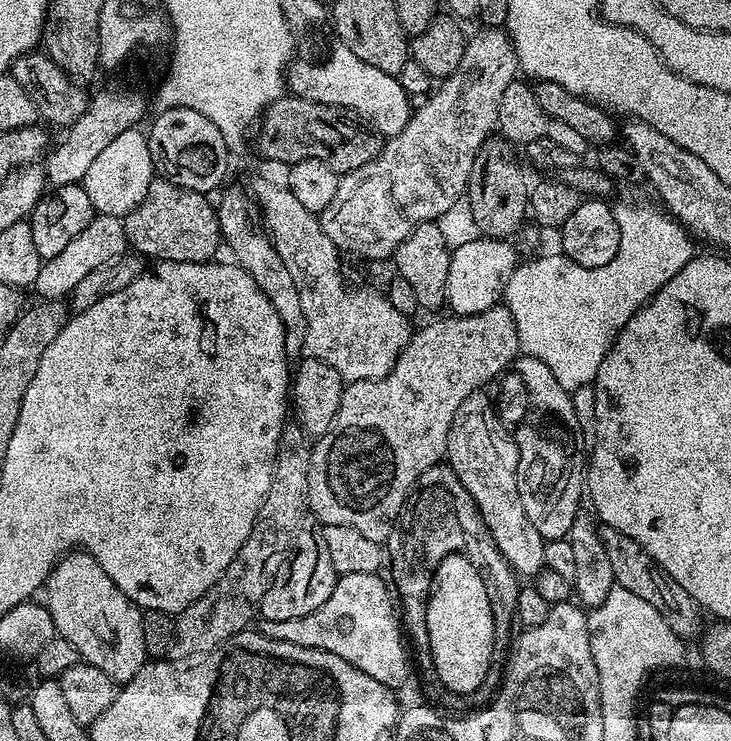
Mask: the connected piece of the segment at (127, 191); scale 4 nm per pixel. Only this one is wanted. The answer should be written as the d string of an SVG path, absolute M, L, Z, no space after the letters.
M134 127L118 134L118 138L114 138L110 146L105 146L98 158L94 158L90 170L86 170L82 183L97 213L123 218L139 206L142 198L146 198L154 179L154 161L148 137L140 131L139 127Z

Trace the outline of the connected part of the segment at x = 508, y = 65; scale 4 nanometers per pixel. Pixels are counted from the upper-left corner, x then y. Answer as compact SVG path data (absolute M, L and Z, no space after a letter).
M481 27L480 32L476 32L467 37L464 53L462 54L462 62L458 66L458 70L454 75L447 77L443 81L444 88L437 87L423 101L424 104L413 111L412 116L406 122L404 127L397 136L387 137L383 141L380 153L370 162L366 162L366 166L358 166L358 170L343 173L338 179L338 190L334 194L334 198L330 202L330 206L326 206L323 212L319 213L320 225L322 230L326 230L326 238L330 238L330 242L334 242L334 246L340 249L341 253L352 256L361 256L364 260L384 260L395 253L396 247L416 229L419 224L430 224L436 222L439 217L453 206L454 202L458 202L468 190L468 179L470 178L470 170L474 170L474 158L478 154L478 150L484 144L484 141L493 135L494 129L497 127L496 119L498 118L498 106L502 102L502 94L506 94L506 86L510 86L513 80L517 79L520 72L520 63L518 62L518 54L512 45L511 38L508 37L504 28L485 28Z

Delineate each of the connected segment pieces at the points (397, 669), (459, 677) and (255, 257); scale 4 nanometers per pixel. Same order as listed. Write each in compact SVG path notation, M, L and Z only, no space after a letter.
M375 572L340 576L330 598L326 598L318 610L310 610L310 614L302 614L302 618L286 618L286 622L261 619L259 631L294 646L334 654L350 662L350 666L362 670L362 674L370 674L374 682L382 682L393 690L399 689L399 684L408 680L410 652L406 647L406 636L393 593L380 578Z
M467 555L448 556L438 566L424 611L424 625L430 638L430 654L434 658L434 670L440 687L458 696L471 696L491 669L492 655L496 653L496 623L486 594L484 576L472 565Z
M232 188L221 198L220 204L218 200L216 217L220 223L220 234L226 248L236 255L233 256L235 263L248 271L270 298L274 310L278 310L278 318L282 318L284 327L284 345L289 357L296 358L305 351L306 314L302 314L302 298L298 298L294 278L290 276L290 270L286 270L276 247L272 245L271 236L262 230L262 213L255 199L247 191L244 192Z

